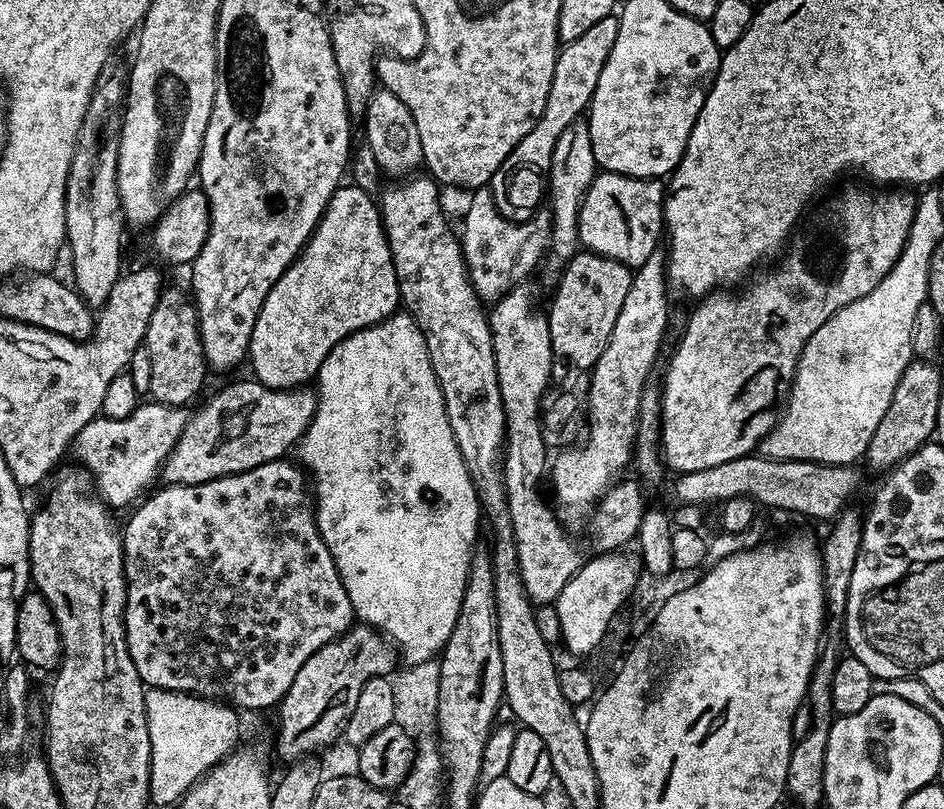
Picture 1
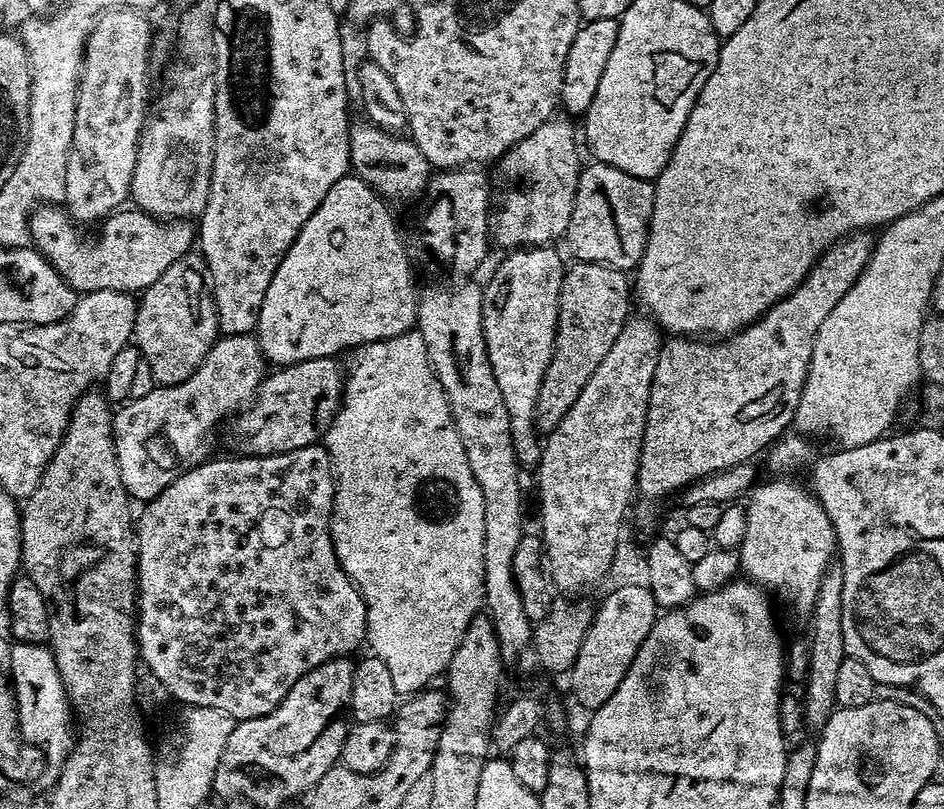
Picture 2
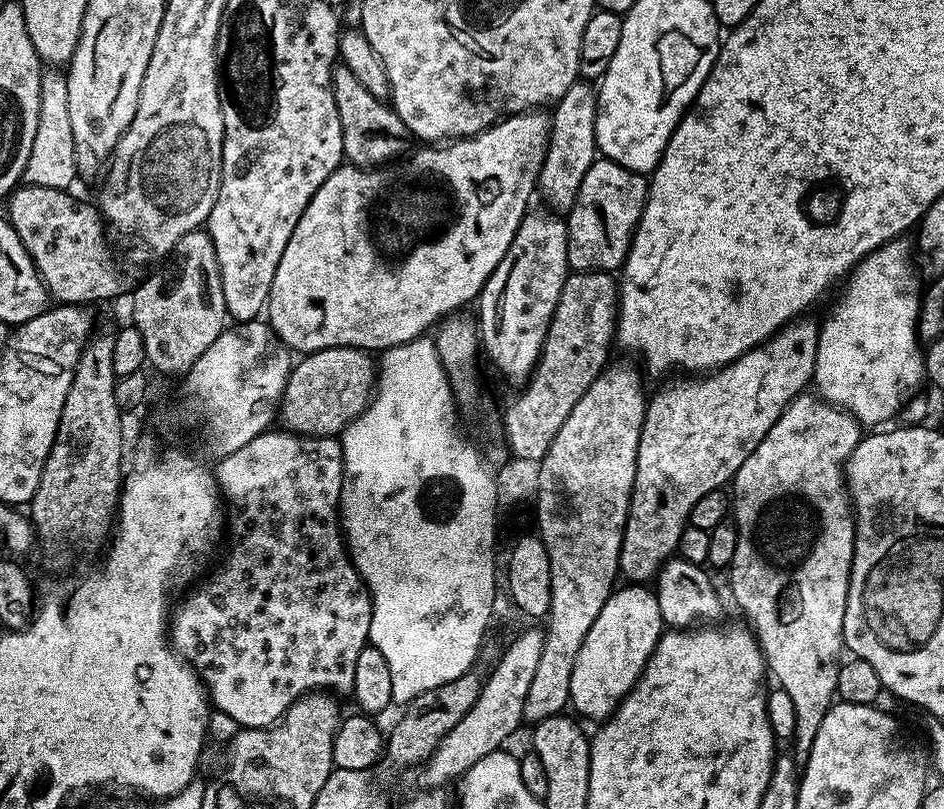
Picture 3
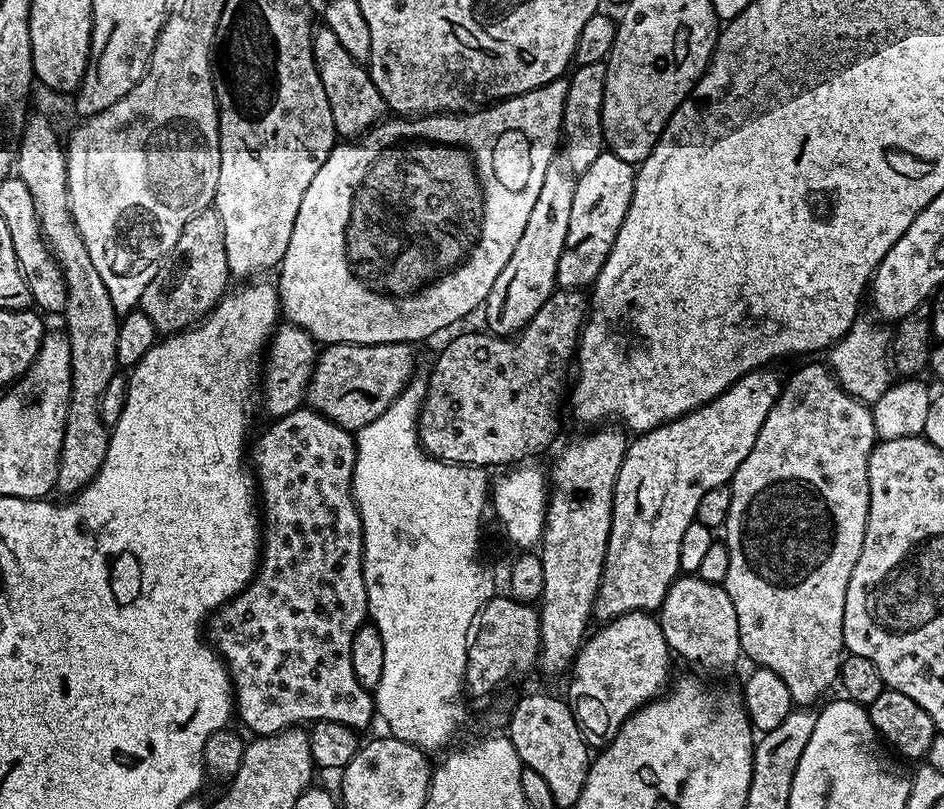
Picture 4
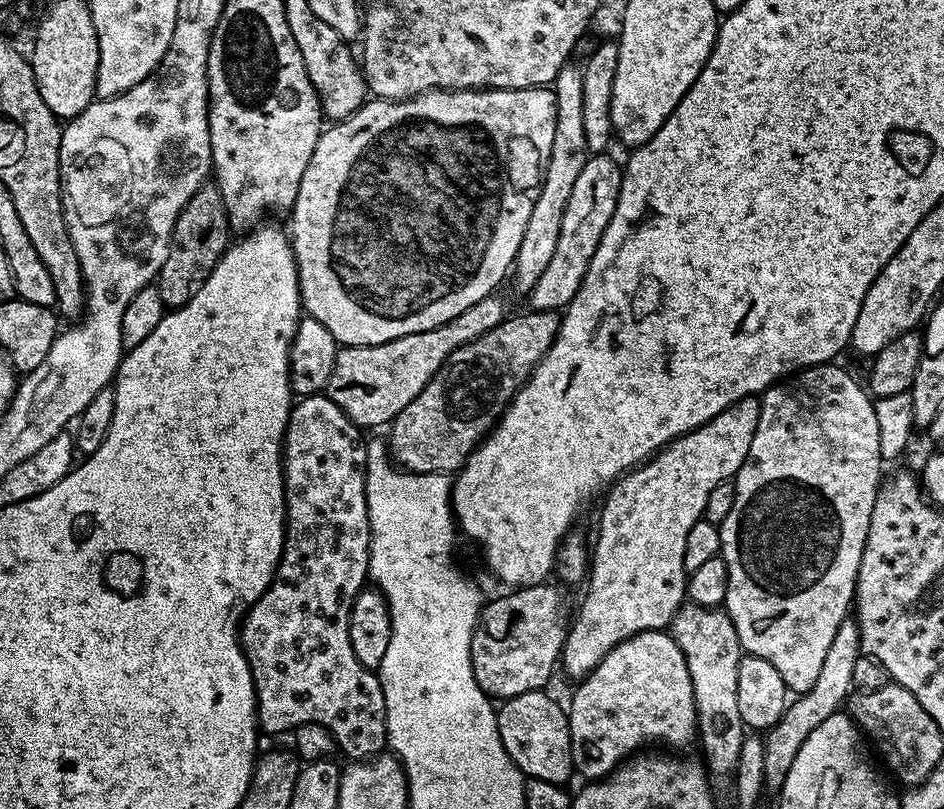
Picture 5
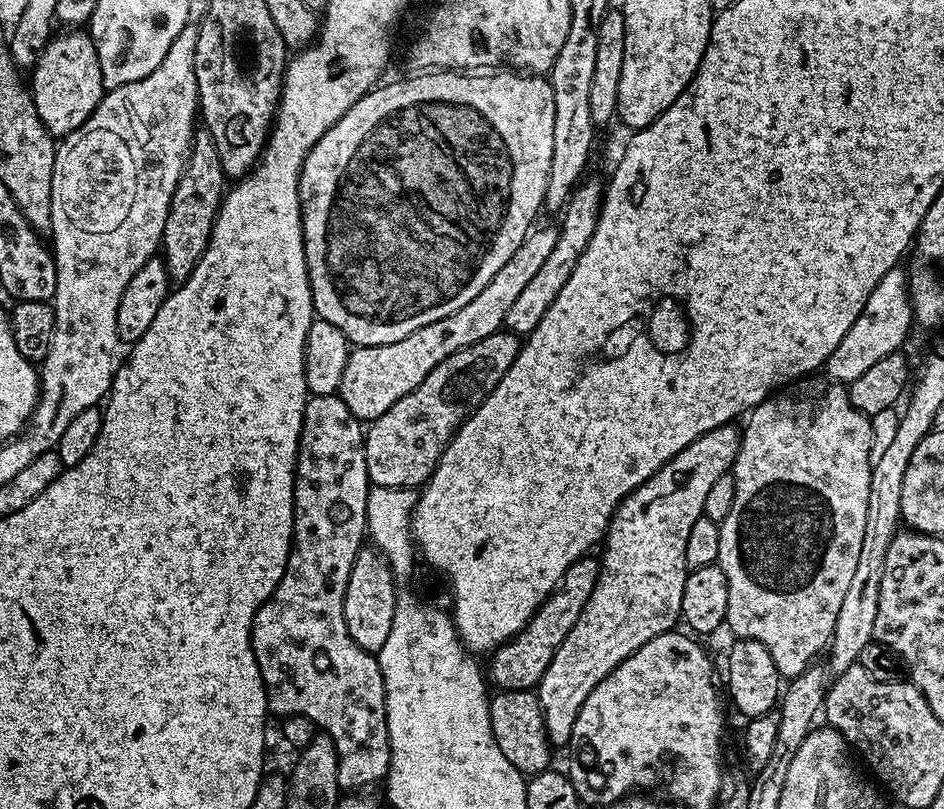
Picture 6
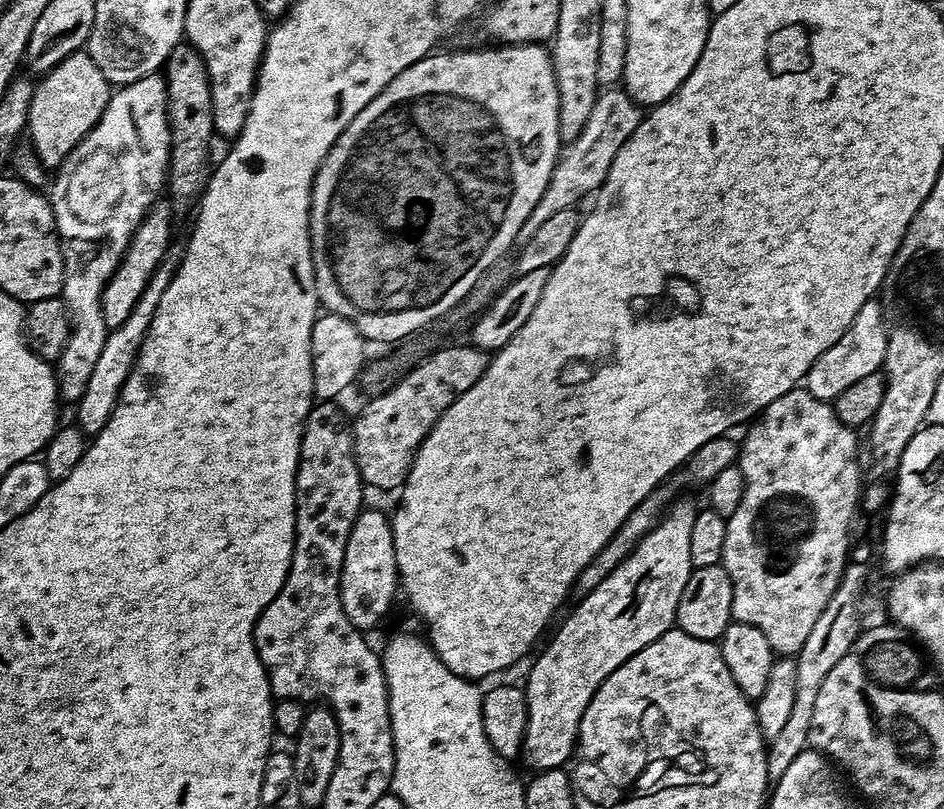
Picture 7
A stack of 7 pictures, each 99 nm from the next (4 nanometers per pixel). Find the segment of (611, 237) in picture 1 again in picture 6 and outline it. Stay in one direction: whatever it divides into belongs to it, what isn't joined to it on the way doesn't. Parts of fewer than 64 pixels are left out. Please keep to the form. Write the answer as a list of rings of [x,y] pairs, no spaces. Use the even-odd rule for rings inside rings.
[[[587,178],[581,179],[572,189],[572,196],[562,209],[564,221],[558,224],[554,250],[550,250],[550,255],[547,256],[546,263],[538,269],[538,274],[530,278],[530,283],[522,290],[522,294],[518,294],[510,310],[506,310],[503,327],[507,331],[527,334],[535,330],[538,322],[542,322],[542,314],[546,314],[550,302],[558,298],[558,290],[566,286],[566,278],[570,278],[578,258],[584,253],[594,234],[594,226],[600,217],[600,206],[604,202],[604,190],[605,185],[601,181],[599,184],[598,181]]]

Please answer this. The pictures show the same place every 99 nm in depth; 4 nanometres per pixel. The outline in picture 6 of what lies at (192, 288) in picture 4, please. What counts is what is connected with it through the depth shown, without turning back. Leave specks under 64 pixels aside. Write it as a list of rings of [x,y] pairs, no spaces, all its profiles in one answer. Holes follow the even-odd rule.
[[[206,130],[197,131],[192,137],[188,164],[184,167],[184,173],[170,202],[170,210],[166,214],[162,259],[169,281],[182,282],[194,270],[198,258],[202,258],[225,191],[226,177],[220,165],[218,150],[214,146],[214,138]]]

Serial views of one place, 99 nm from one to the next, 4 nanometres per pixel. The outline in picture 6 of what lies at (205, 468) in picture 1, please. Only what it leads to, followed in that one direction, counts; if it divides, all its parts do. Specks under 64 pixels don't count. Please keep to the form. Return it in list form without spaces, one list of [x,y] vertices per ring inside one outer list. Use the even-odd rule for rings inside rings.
[[[533,227],[528,237],[510,254],[510,262],[486,282],[484,289],[475,298],[470,298],[462,310],[454,310],[454,314],[446,314],[446,318],[438,318],[438,322],[430,322],[414,334],[402,338],[398,342],[379,344],[378,346],[356,346],[349,351],[346,370],[342,370],[342,382],[340,383],[339,395],[346,406],[350,406],[350,414],[354,414],[361,422],[371,422],[398,398],[410,394],[438,366],[438,362],[446,362],[450,354],[462,350],[466,346],[474,346],[474,342],[482,342],[482,338],[490,338],[490,334],[501,331],[504,325],[506,310],[522,294],[522,290],[530,283],[530,278],[538,274],[538,269],[546,263],[550,250],[554,250],[557,229]]]

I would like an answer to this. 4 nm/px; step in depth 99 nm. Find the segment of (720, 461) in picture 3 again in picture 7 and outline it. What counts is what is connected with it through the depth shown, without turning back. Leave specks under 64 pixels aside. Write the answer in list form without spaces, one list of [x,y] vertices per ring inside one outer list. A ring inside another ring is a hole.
[[[677,499],[659,517],[656,527],[641,537],[636,548],[604,581],[579,597],[580,605],[561,622],[560,629],[553,634],[544,653],[533,662],[528,672],[528,685],[522,688],[528,707],[522,760],[532,770],[558,768],[573,759],[580,735],[580,719],[592,695],[600,688],[600,683],[631,656],[638,654],[638,650],[650,646],[650,642],[675,625],[678,598],[693,569],[690,562],[690,526],[694,524],[698,511],[697,505],[684,499]]]

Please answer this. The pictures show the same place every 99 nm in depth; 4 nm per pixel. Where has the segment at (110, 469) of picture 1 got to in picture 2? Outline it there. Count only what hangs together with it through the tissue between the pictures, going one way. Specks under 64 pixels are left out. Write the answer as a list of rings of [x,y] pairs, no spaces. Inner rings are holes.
[[[221,335],[186,382],[157,386],[143,398],[121,403],[112,417],[112,441],[129,497],[153,500],[174,478],[201,463],[209,455],[208,435],[216,424],[239,413],[259,393],[265,375],[266,361],[255,335]]]

